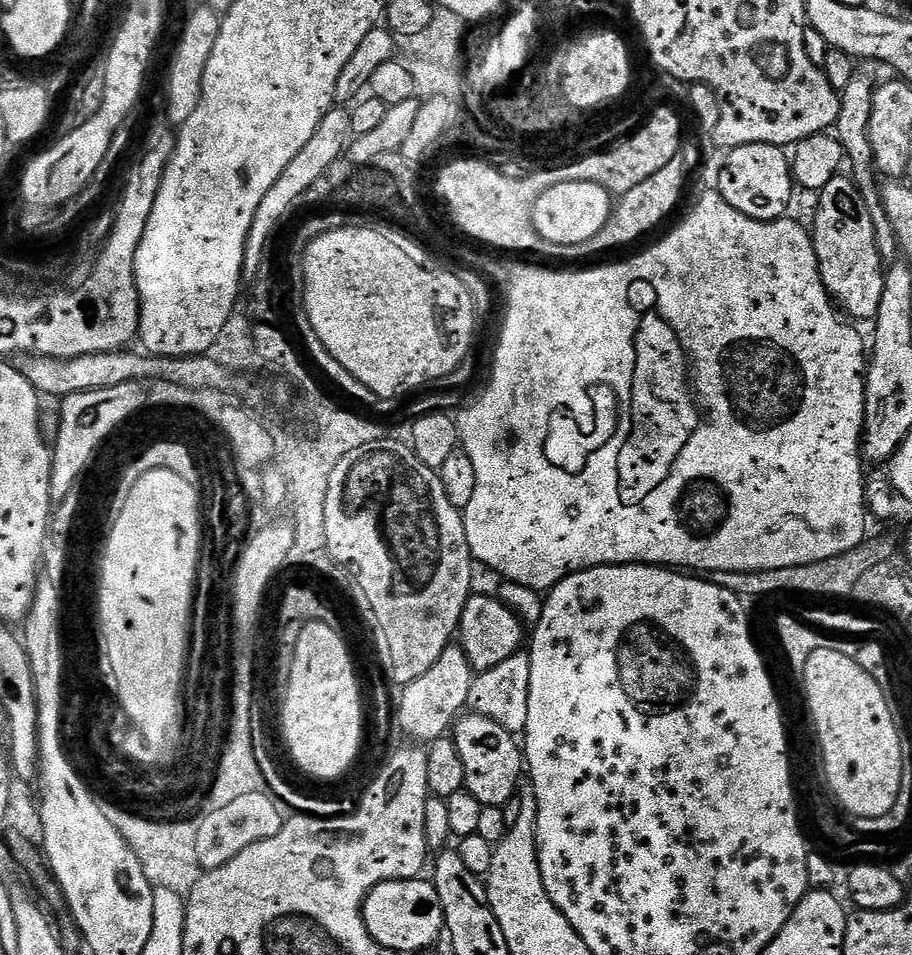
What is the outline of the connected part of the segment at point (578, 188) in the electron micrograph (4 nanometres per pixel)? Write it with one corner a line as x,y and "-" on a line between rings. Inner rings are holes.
567,180
561,184
550,186
538,198
532,211
532,221
542,234
545,245
578,246
582,242
590,242
606,226
606,222
614,211
614,196
598,182
585,180

